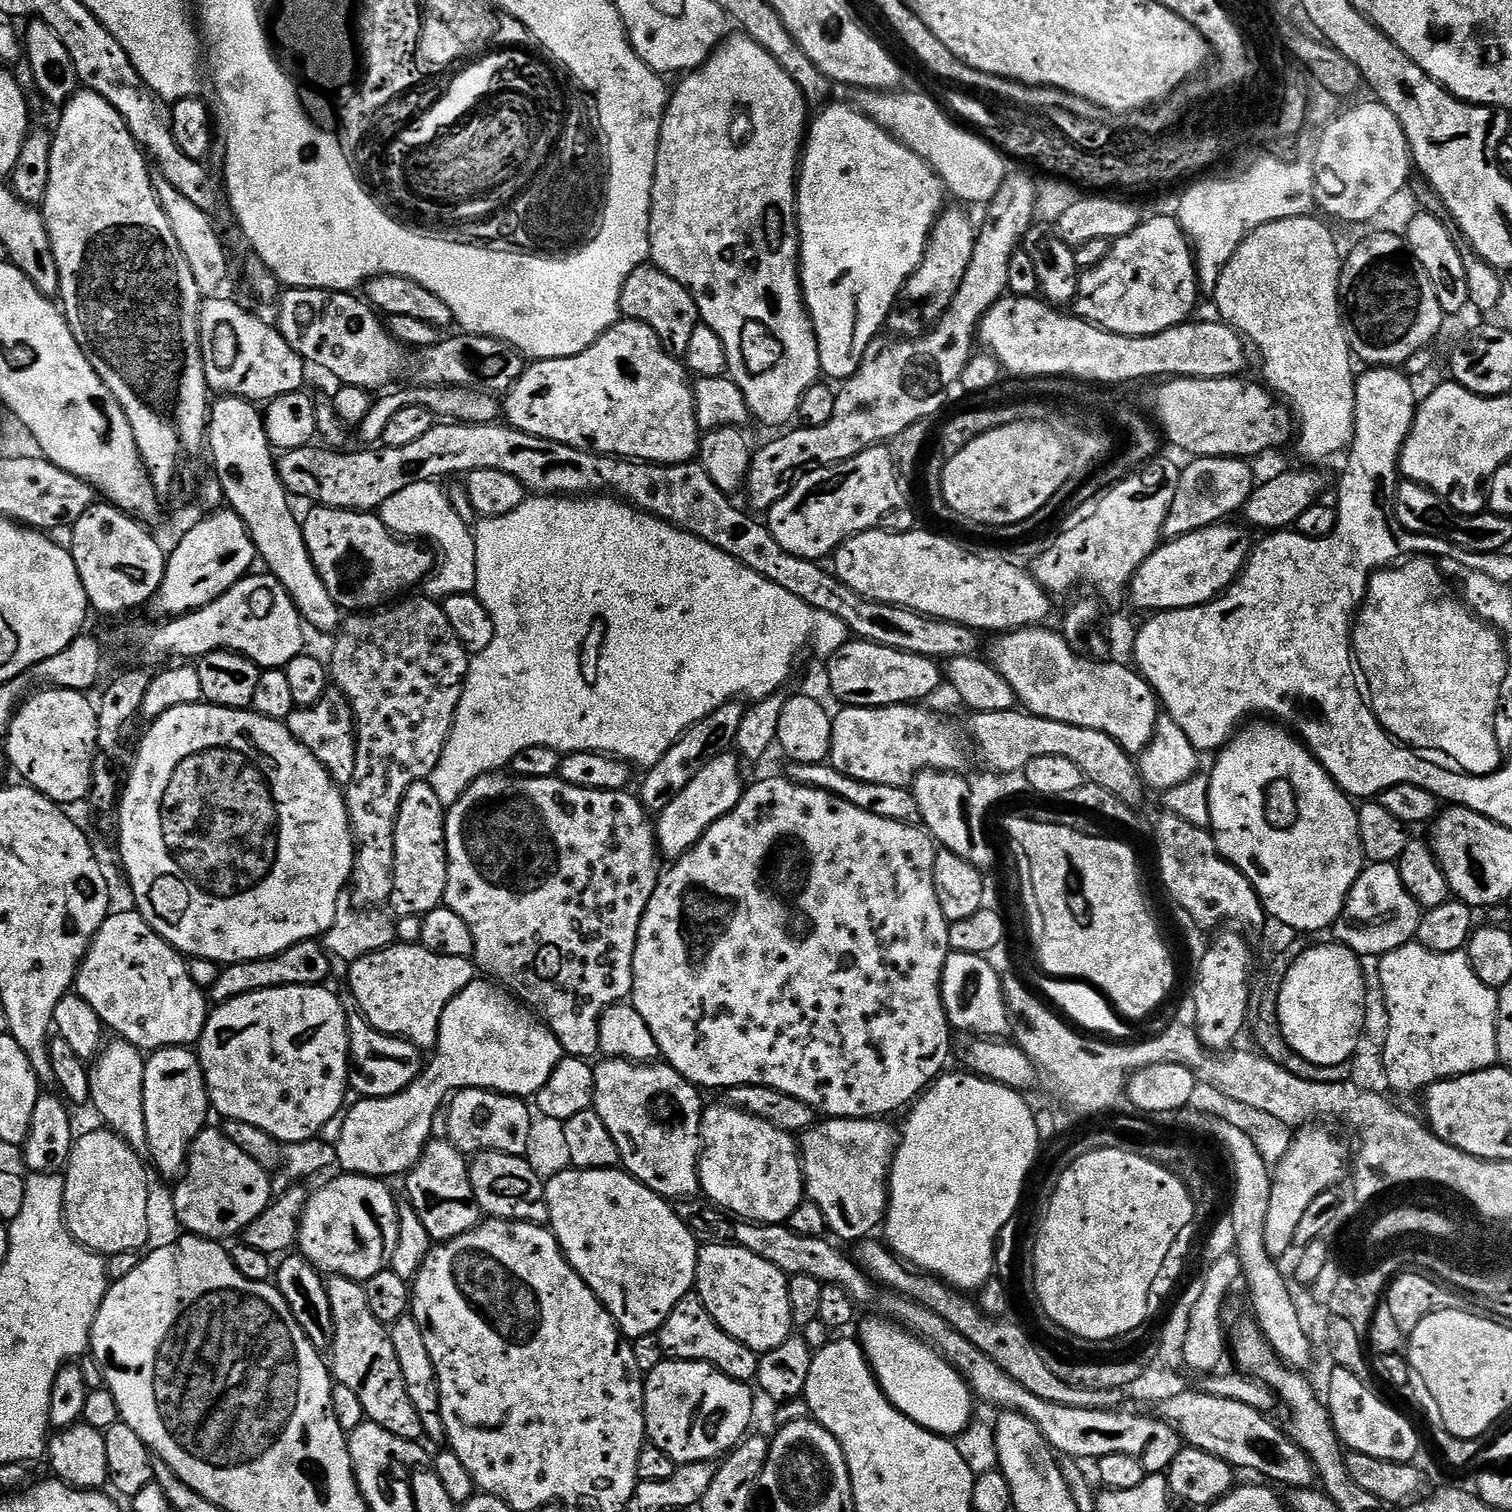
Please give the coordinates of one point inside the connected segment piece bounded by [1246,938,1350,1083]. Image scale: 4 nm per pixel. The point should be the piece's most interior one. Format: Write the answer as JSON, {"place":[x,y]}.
{"place":[1264,991]}

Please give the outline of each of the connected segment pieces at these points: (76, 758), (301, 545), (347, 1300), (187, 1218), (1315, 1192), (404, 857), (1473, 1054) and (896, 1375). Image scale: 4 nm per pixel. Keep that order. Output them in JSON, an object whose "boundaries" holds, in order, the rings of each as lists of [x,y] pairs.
{"boundaries":[[[[45,688],[37,691],[16,709],[6,737],[8,760],[16,767],[17,774],[24,779],[21,781],[61,806],[76,804],[79,800],[87,801],[92,790],[92,767],[98,751],[98,708],[88,698],[85,693],[65,688]]],[[[220,396],[219,399],[211,405],[208,418],[208,431],[206,433],[206,444],[210,449],[212,447],[212,464],[216,467],[214,472],[215,479],[219,480],[227,507],[242,518],[242,522],[247,526],[248,533],[252,536],[252,541],[256,547],[259,559],[268,563],[267,571],[275,576],[278,582],[290,594],[294,606],[298,610],[300,619],[304,621],[309,629],[316,632],[335,633],[342,623],[342,610],[330,598],[330,590],[322,582],[318,570],[308,553],[308,547],[304,541],[304,529],[301,521],[296,520],[292,513],[293,501],[290,499],[290,493],[284,488],[284,483],[276,475],[277,457],[274,455],[274,449],[268,435],[264,430],[264,419],[258,411],[255,403],[242,400],[238,396]]],[[[332,1276],[327,1285],[330,1310],[334,1314],[334,1342],[330,1353],[330,1371],[335,1383],[346,1386],[354,1390],[354,1394],[358,1394],[358,1402],[362,1402],[364,1415],[371,1423],[390,1430],[390,1434],[403,1440],[419,1441],[424,1436],[422,1418],[418,1410],[414,1410],[414,1402],[410,1402],[406,1382],[402,1382],[402,1370],[398,1366],[398,1354],[394,1354],[394,1342],[389,1329],[382,1322],[378,1322],[378,1318],[374,1318],[370,1302],[366,1302],[364,1284],[345,1276]]],[[[205,1127],[203,1132],[199,1132],[192,1142],[192,1149],[188,1151],[188,1163],[184,1165],[182,1175],[179,1177],[180,1185],[174,1188],[174,1206],[177,1207],[178,1218],[185,1233],[194,1236],[203,1236],[217,1242],[223,1241],[223,1236],[239,1237],[244,1229],[267,1210],[274,1197],[272,1194],[272,1181],[269,1173],[250,1154],[242,1154],[234,1142],[230,1142],[224,1137],[223,1131],[219,1127]]],[[[1312,1122],[1293,1135],[1292,1144],[1286,1150],[1280,1163],[1275,1165],[1272,1189],[1270,1190],[1270,1210],[1266,1210],[1266,1251],[1273,1258],[1281,1258],[1293,1251],[1292,1239],[1302,1214],[1310,1207],[1310,1202],[1323,1192],[1331,1192],[1340,1179],[1345,1179],[1346,1165],[1350,1160],[1350,1150],[1340,1141],[1336,1132],[1327,1128],[1327,1123]]],[[[431,783],[411,784],[402,798],[394,826],[394,874],[390,907],[397,917],[419,916],[444,904],[448,851],[444,845],[446,805],[438,802]]],[[[1413,942],[1379,957],[1378,971],[1390,1016],[1384,1064],[1388,1086],[1393,1093],[1419,1093],[1438,1080],[1451,1080],[1471,1072],[1481,1072],[1497,1063],[1496,1019],[1500,998],[1497,989],[1486,986],[1482,978],[1474,974],[1467,951],[1428,952]]],[[[879,1318],[880,1320],[868,1320],[860,1328],[860,1336],[858,1335],[858,1343],[864,1349],[864,1357],[868,1359],[868,1365],[872,1367],[872,1373],[876,1376],[876,1380],[880,1383],[880,1391],[886,1394],[886,1398],[901,1412],[903,1416],[911,1418],[915,1424],[922,1426],[928,1432],[935,1432],[937,1436],[946,1436],[955,1438],[973,1423],[974,1416],[972,1416],[972,1404],[974,1405],[974,1397],[967,1384],[964,1383],[963,1378],[960,1376],[960,1371],[954,1366],[950,1366],[946,1361],[941,1358],[929,1344],[922,1344],[911,1332],[900,1327],[899,1324],[887,1319]]]]}

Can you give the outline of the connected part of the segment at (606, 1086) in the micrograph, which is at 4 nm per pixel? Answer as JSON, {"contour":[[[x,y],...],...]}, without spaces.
{"contour":[[[631,1060],[599,1061],[594,1068],[594,1090],[596,1098],[594,1111],[606,1122],[614,1146],[618,1146],[620,1164],[623,1171],[629,1172],[634,1179],[642,1182],[650,1190],[669,1202],[683,1202],[701,1195],[700,1186],[700,1117],[706,1109],[700,1101],[701,1089],[691,1084],[686,1077],[678,1074],[667,1062],[634,1064]]]}

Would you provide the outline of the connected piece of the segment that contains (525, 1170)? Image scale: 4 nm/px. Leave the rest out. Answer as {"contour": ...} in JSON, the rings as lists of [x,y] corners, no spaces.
{"contour":[[[478,1152],[471,1157],[470,1182],[481,1213],[493,1220],[521,1220],[527,1224],[548,1224],[548,1200],[544,1196],[545,1181],[528,1165],[524,1156],[501,1152]]]}

